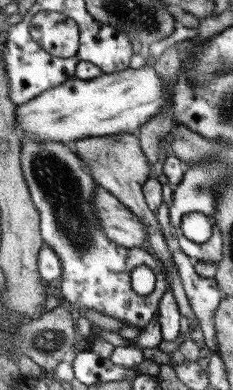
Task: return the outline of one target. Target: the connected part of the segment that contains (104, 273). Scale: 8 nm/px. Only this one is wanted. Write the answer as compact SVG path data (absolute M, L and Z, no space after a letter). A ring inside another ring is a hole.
M22 135L20 139L19 161L29 197L38 211L39 237L46 246L49 246L57 254L61 262L62 274L56 285L59 286L64 298L63 301L114 317L123 321L123 325L127 327L137 327L139 331L143 330L151 317L157 317L158 301L168 285L160 261L147 249L131 248L129 250L113 243L111 240L107 240L107 236L99 228L92 208L92 191L95 183L81 159L72 154L65 144L56 141L35 143L26 139L26 137L22 137ZM138 265L146 265L155 274L153 289L145 295L135 293L130 284L130 273Z

